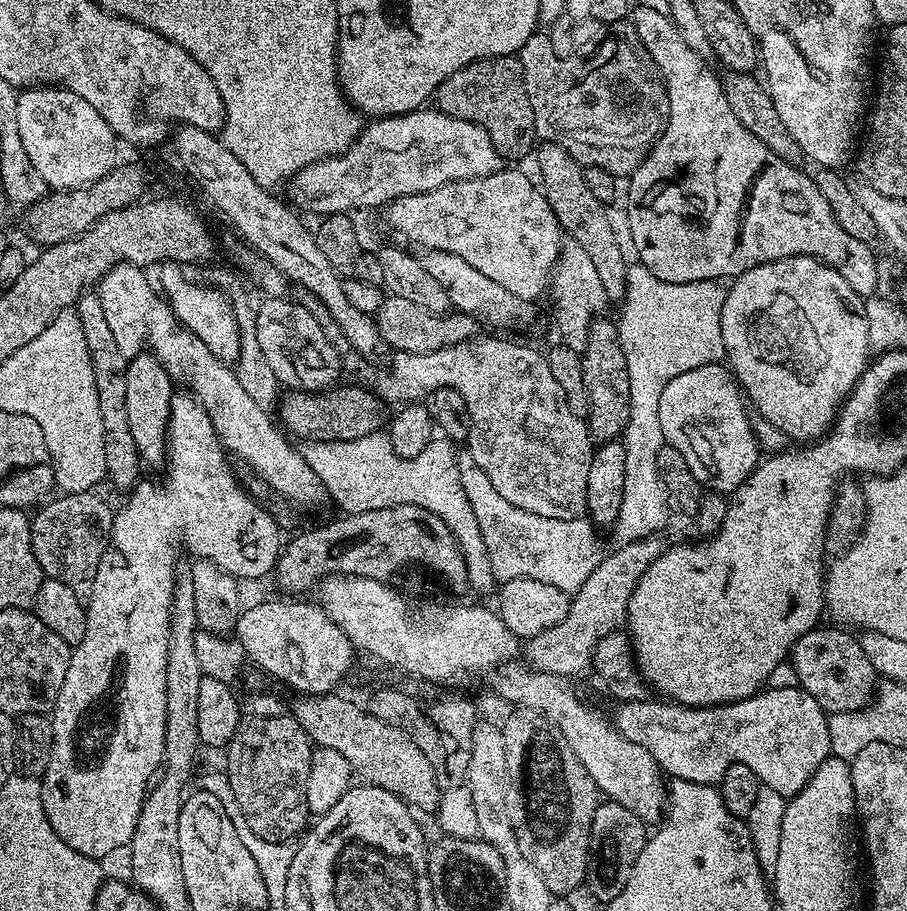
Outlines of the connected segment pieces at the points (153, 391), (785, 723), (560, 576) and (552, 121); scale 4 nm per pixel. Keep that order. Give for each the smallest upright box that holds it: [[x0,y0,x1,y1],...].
[[126,350,174,468],[614,687,832,798],[459,455,602,594],[520,19,668,150]]

